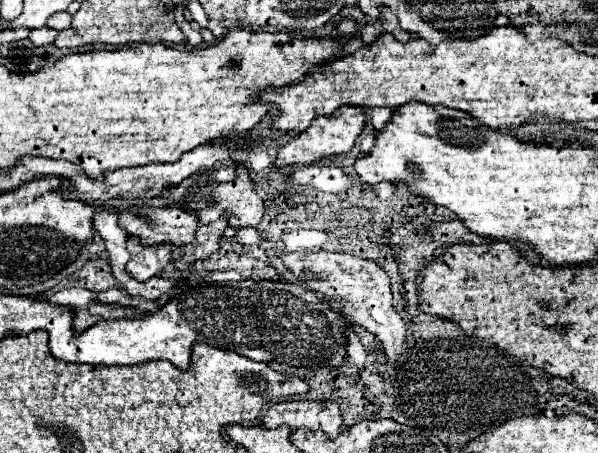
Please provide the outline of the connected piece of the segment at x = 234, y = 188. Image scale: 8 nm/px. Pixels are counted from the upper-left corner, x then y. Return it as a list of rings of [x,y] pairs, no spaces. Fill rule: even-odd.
[[[242,164],[236,168],[236,178],[232,182],[208,186],[204,192],[214,196],[214,204],[196,212],[202,224],[218,220],[224,210],[232,214],[228,220],[232,228],[252,228],[264,216],[264,202],[256,194],[248,170]]]

